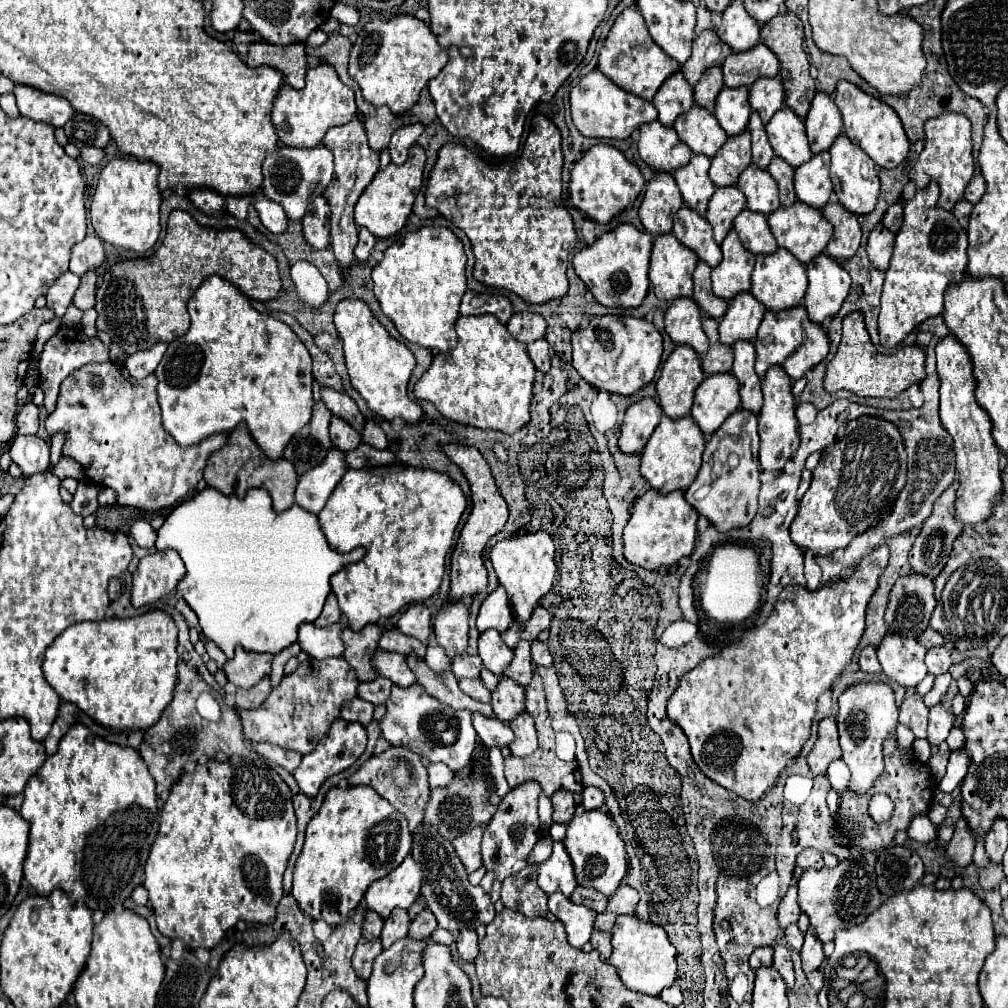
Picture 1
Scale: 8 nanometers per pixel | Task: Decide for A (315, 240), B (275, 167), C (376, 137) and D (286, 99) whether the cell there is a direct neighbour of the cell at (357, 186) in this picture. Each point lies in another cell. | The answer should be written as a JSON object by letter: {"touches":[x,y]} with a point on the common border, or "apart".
{"A":{"touches":[329,218]},"B":{"touches":[333,168]},"C":{"touches":[367,138]},"D":{"touches":[338,125]}}

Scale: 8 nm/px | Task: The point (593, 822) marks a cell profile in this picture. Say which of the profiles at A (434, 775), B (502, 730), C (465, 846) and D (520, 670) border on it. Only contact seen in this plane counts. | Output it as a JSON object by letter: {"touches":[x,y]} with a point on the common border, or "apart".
{"A":"apart","B":"apart","C":"apart","D":"apart"}

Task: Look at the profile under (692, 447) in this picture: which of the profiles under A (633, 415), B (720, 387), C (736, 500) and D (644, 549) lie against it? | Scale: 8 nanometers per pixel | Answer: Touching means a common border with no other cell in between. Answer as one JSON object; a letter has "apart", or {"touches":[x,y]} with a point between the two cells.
{"A":{"touches":[651,435]},"B":{"touches":[697,426]},"C":{"touches":[700,465]},"D":{"touches":[666,493]}}

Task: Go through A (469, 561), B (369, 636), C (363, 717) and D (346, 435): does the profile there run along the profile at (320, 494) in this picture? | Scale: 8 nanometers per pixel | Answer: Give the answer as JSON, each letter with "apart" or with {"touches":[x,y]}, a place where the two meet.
{"A":"apart","B":"apart","C":"apart","D":{"touches":[338,448]}}

